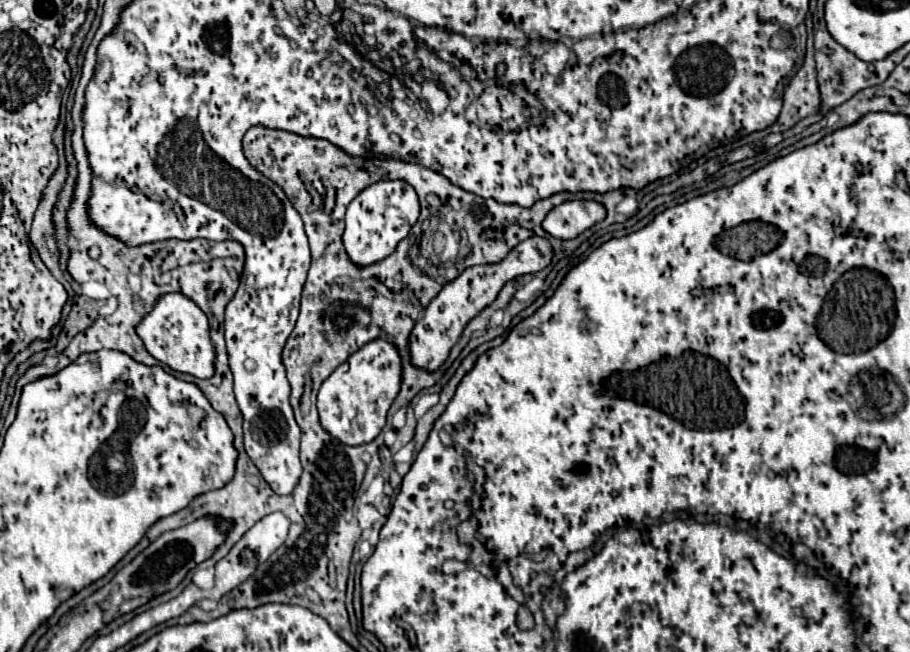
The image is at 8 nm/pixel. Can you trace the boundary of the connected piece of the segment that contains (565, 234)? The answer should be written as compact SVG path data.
M572 200L550 210L544 220L544 230L554 238L576 238L590 226L606 218L606 208L594 200Z

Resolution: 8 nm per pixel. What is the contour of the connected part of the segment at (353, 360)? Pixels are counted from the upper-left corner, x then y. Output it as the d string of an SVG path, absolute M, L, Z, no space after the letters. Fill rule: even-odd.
M372 340L340 364L318 392L318 412L324 430L348 446L372 442L386 424L386 414L400 392L402 360L396 350L380 350L380 340Z

